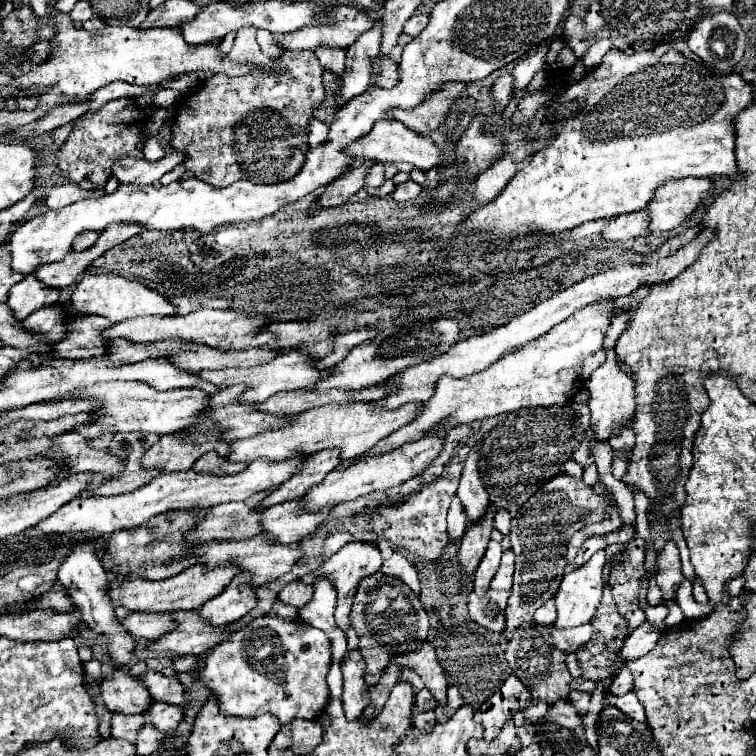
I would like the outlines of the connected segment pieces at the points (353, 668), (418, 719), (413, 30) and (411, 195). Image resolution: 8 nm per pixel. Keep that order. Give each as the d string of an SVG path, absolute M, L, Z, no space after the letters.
M358 649L350 653L346 663L342 663L342 675L344 675L344 693L342 693L344 713L348 721L356 721L362 717L364 709L370 705L370 693L364 681L366 663Z
M424 711L424 713L414 713L414 727L422 733L430 733L432 727L436 725L434 721L434 711Z
M414 15L406 25L404 25L404 33L408 33L408 35L412 35L412 37L416 37L416 35L420 35L422 33L422 29L428 25L428 15Z
M408 179L406 183L396 187L396 191L392 193L392 199L396 199L396 201L412 201L412 199L416 199L420 195L420 191L422 191L422 187L418 183L414 183L412 179Z

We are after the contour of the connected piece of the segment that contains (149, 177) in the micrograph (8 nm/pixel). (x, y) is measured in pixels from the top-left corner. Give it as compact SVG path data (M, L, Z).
M172 151L166 157L158 159L158 161L146 161L146 159L138 159L136 165L132 167L122 167L120 163L116 163L112 175L120 179L120 183L154 183L158 181L164 173L172 171L176 165L180 165L186 159L184 151Z

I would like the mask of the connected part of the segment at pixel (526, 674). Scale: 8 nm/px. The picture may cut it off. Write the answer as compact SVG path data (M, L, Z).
M542 625L520 627L520 633L516 633L514 639L510 639L508 643L506 657L508 657L508 663L512 665L512 671L514 671L512 675L516 675L530 689L536 701L544 701L546 705L554 705L560 699L568 701L572 677L566 667L566 653L554 647L548 627L542 627Z

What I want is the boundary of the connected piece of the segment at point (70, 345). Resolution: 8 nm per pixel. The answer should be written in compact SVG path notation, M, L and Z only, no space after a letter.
M78 315L76 323L72 323L72 335L68 339L56 343L56 351L50 357L64 359L90 359L104 357L108 353L108 341L102 333L114 323L106 317L98 315Z

